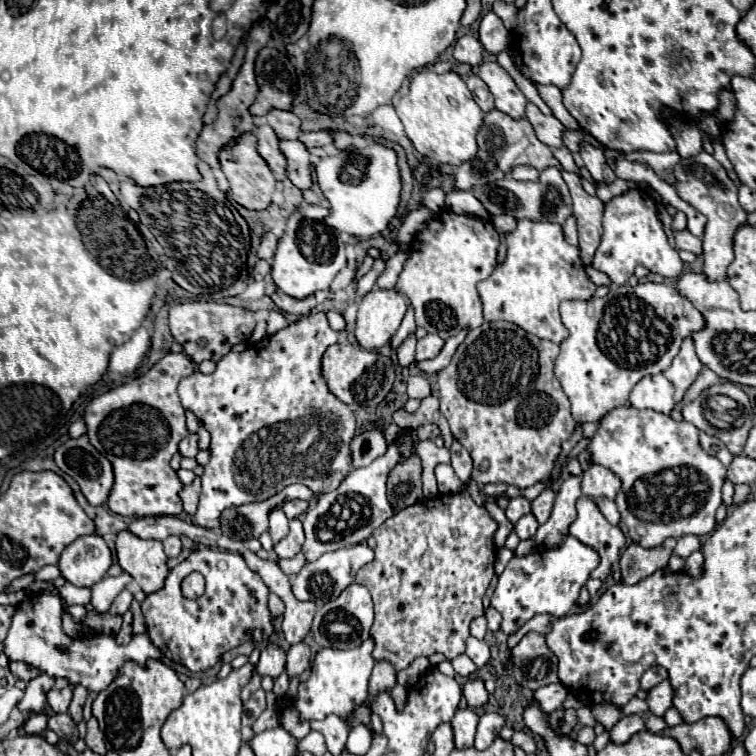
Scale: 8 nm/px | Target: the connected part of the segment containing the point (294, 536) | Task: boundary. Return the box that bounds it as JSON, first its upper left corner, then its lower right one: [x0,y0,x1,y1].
[273,519,303,559]

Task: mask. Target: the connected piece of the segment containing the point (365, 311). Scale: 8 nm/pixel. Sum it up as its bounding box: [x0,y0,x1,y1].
[355,289,407,349]

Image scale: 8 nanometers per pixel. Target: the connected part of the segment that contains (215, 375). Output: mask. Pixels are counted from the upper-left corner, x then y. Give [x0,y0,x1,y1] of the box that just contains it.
[179,313,355,529]

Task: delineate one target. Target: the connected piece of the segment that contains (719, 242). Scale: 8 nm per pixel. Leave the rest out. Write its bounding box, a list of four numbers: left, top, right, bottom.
[673,151,747,281]

